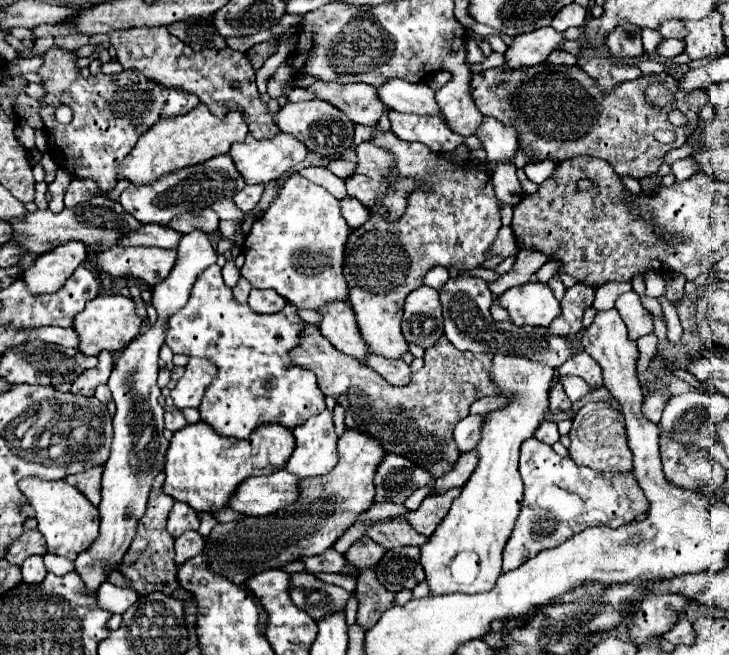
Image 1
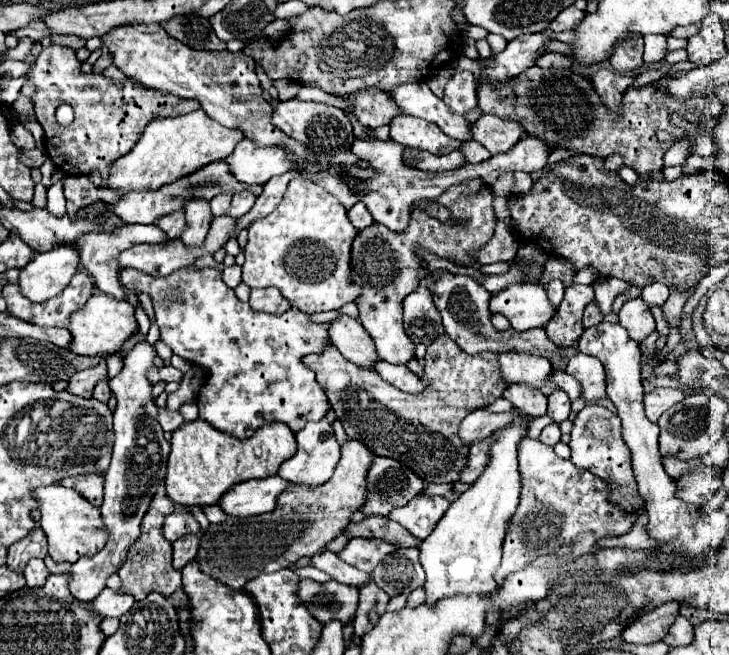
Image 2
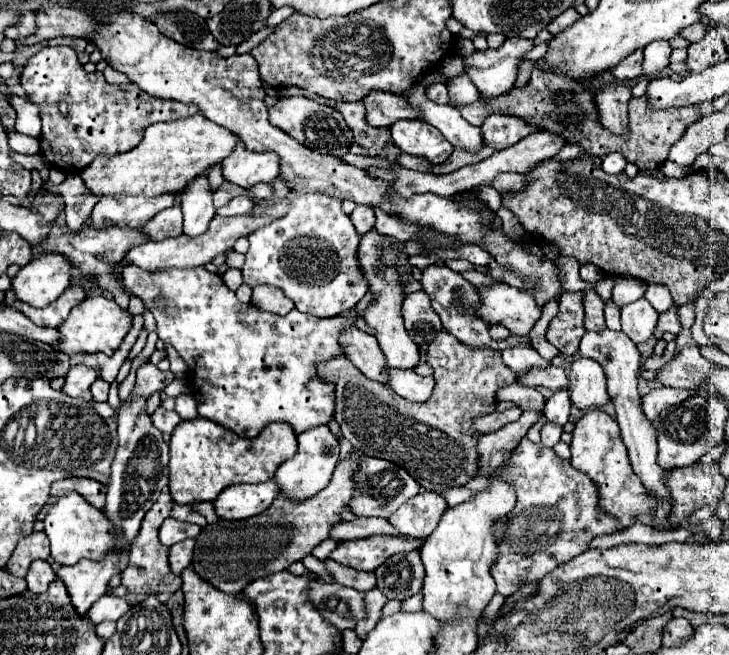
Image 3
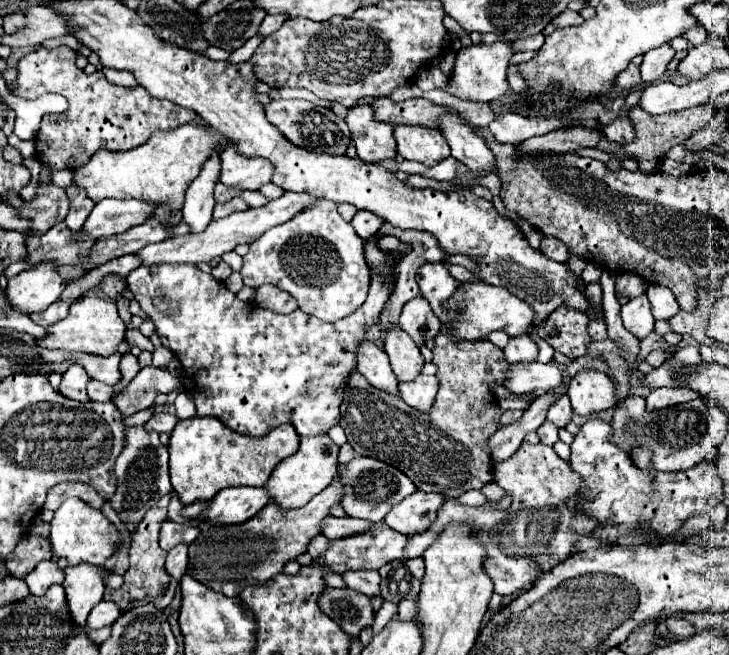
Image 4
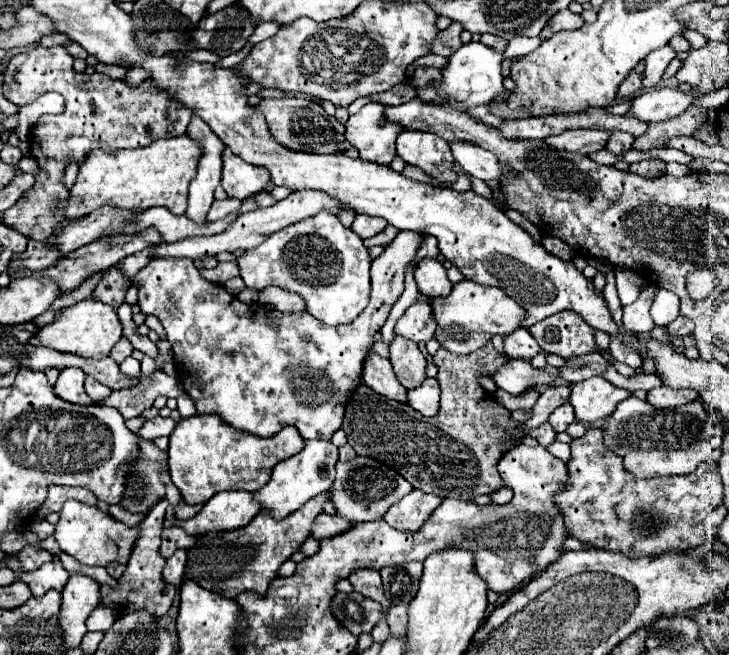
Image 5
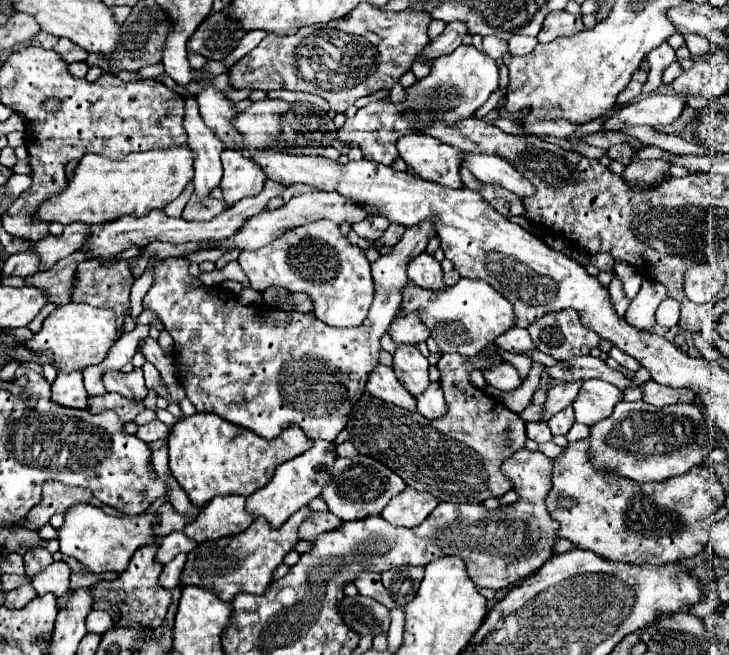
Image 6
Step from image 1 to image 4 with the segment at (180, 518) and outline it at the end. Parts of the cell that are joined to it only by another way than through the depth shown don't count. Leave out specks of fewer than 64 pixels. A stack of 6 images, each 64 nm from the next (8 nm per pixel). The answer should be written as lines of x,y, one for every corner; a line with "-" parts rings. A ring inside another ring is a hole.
166,520
162,524
162,530
160,530
160,546
164,550
170,550
180,542
196,540
198,534
200,534
200,530
194,526
184,526
184,524
176,524
172,520

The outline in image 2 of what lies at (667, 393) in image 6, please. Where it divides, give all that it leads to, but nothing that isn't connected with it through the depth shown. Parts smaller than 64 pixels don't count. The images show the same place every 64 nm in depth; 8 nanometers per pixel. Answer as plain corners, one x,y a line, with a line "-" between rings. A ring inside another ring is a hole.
656,388
650,394
644,396
644,406
646,406
646,416
648,420
656,422
664,410
668,410
672,404
684,400
684,392
672,390
672,388

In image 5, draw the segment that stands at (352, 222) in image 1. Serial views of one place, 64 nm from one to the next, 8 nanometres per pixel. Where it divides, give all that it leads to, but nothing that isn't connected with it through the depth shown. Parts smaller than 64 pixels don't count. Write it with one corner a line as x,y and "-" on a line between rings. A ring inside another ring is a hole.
358,214
354,224
352,224
352,230
360,236
360,238
372,238
374,234
382,232
386,228
386,220
380,220
380,218
372,218
372,216
366,216
366,214

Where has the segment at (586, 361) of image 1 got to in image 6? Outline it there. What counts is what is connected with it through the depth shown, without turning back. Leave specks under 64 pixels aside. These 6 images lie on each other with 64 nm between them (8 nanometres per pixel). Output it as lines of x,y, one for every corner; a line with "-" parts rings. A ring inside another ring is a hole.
586,380
582,382
582,388
572,402
576,422
594,426
596,422
608,418
614,410
614,406
622,400
622,390
612,386
604,380

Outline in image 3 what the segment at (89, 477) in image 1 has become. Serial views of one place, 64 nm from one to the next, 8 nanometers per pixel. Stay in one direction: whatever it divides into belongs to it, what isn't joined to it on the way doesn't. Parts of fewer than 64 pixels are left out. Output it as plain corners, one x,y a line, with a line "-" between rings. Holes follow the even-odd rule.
64,478
52,486
52,496
58,496
62,492
76,490
80,496
84,496
94,508
102,510
104,508
104,496
106,496
106,486
100,484
98,480
92,478

